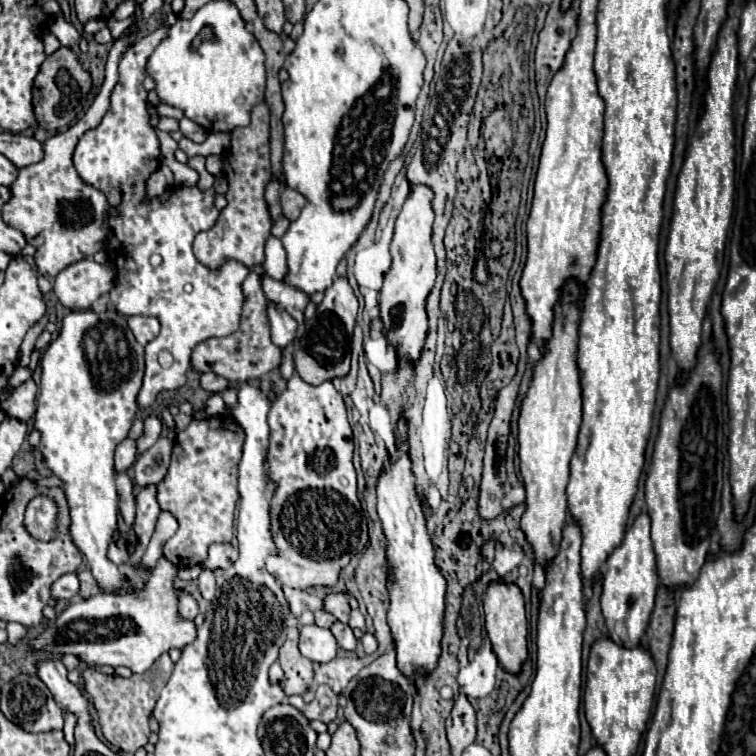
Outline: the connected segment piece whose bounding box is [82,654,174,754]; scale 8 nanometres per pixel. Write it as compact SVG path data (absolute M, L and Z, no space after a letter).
M164 654L164 656L160 656L160 660L156 660L156 664L148 672L132 674L130 678L122 678L116 674L108 676L108 674L102 674L98 668L90 668L90 666L82 672L84 688L96 708L102 734L114 750L134 754L138 748L148 744L150 716L154 712L154 706L156 706L156 700L158 700L162 688L166 686L166 682L172 676L172 670L174 670L174 664L172 664L170 656Z

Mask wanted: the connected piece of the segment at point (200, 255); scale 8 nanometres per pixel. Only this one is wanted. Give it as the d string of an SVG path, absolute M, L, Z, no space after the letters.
M266 102L252 108L252 122L246 128L232 130L232 144L226 156L226 178L228 178L228 206L220 212L220 218L214 228L200 232L194 240L196 258L208 266L218 268L224 260L238 260L244 266L262 266L264 264L264 242L270 236L272 220L268 206L264 202L264 188L270 180L270 112Z

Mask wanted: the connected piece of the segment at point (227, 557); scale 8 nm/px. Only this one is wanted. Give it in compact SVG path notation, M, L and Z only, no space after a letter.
M212 544L208 558L202 562L202 568L218 570L218 568L230 568L236 560L238 552L232 544Z

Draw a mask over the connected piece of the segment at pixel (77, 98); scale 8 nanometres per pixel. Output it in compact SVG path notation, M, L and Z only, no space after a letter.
M70 48L56 50L52 56L48 56L44 60L44 64L40 66L40 72L34 80L32 106L34 106L38 124L46 130L58 130L58 128L70 126L74 122L74 118L84 110L90 86L92 86L90 74L86 70L82 70L82 66L78 64L72 50Z

